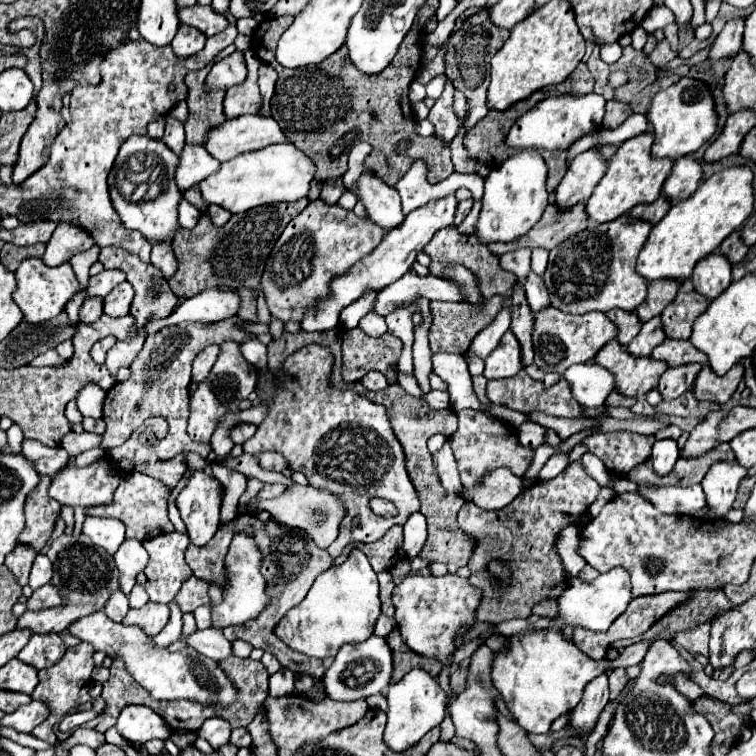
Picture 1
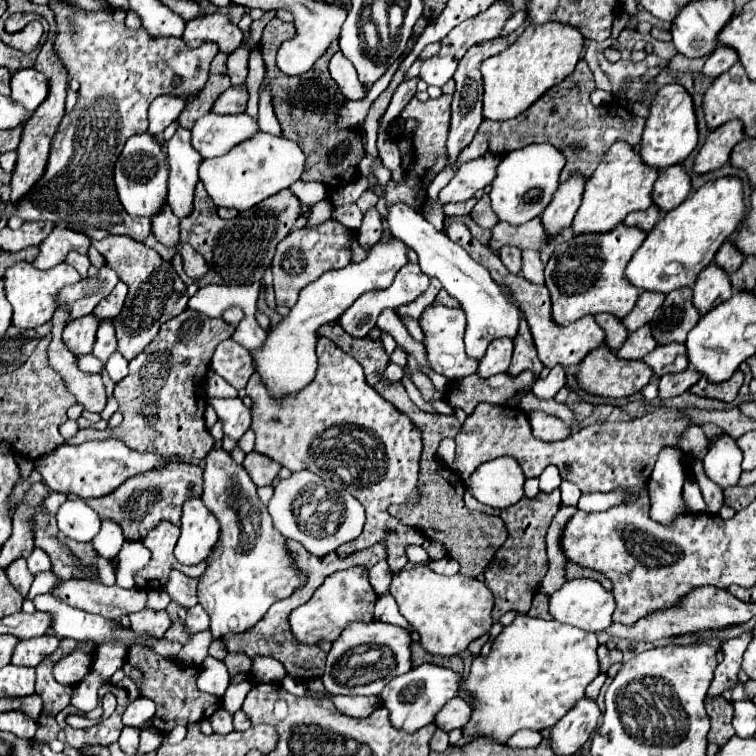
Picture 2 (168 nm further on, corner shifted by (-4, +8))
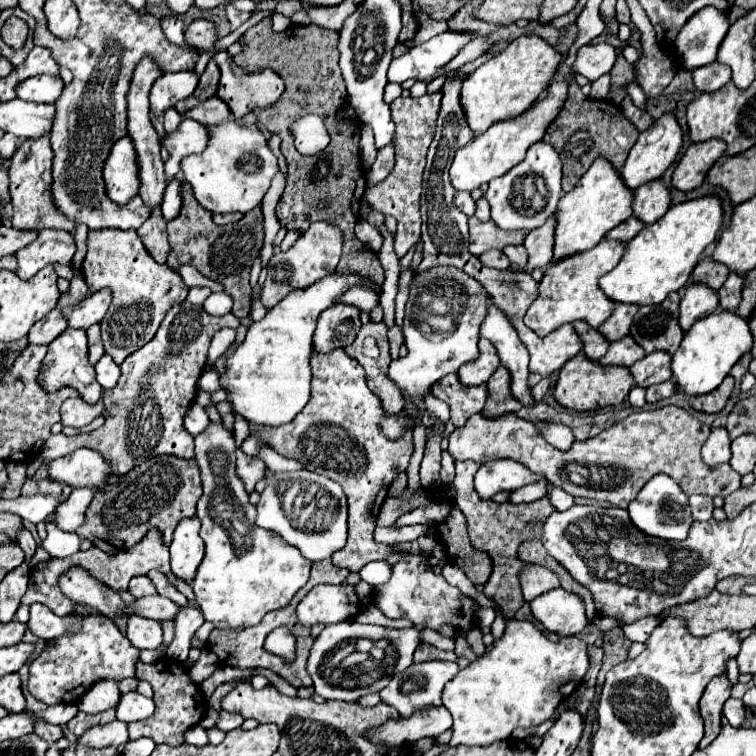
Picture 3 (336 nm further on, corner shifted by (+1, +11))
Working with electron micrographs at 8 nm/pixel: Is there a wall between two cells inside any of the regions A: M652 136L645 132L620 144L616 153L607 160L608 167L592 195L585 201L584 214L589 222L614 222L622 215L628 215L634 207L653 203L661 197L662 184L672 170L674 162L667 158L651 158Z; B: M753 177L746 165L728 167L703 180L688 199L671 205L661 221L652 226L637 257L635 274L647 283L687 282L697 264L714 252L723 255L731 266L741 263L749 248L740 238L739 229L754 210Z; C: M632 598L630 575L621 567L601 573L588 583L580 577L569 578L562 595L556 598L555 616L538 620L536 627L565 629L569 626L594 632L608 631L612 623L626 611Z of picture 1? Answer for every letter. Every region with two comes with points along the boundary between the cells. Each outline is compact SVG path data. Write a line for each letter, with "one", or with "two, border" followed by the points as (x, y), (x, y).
A: one
B: two, border (738, 230), (736, 229), (716, 249), (717, 251)
C: one

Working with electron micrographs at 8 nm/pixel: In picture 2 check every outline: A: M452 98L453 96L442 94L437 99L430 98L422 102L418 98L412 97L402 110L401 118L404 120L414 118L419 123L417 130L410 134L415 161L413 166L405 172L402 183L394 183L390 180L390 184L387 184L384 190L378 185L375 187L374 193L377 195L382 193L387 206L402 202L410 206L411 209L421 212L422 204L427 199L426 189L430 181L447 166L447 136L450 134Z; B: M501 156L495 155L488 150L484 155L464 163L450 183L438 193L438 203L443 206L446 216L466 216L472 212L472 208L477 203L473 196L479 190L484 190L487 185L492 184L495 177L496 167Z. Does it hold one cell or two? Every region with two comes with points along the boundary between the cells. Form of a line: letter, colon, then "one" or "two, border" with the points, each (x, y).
A: one
B: two, border (472, 196), (466, 200), (448, 202), (443, 206)

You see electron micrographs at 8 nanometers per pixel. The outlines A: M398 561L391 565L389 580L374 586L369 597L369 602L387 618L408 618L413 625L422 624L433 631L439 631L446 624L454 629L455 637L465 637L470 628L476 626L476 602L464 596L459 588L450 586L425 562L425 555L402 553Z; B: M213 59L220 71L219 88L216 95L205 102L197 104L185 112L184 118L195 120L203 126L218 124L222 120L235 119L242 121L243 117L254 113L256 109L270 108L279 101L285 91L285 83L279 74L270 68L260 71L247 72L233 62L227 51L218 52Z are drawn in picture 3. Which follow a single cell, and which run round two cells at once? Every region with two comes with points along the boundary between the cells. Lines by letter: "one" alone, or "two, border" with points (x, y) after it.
A: one
B: two, border (215, 95), (228, 107), (233, 118)

